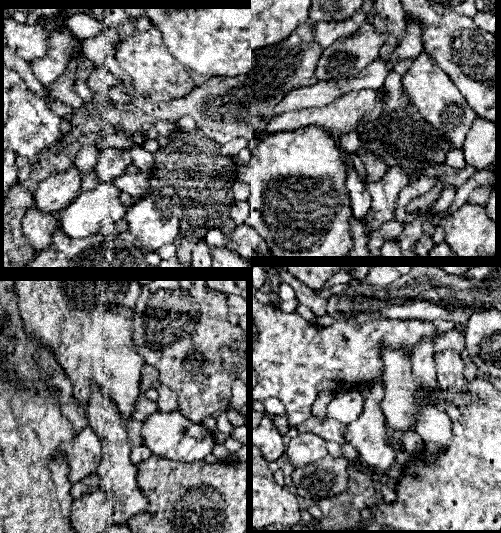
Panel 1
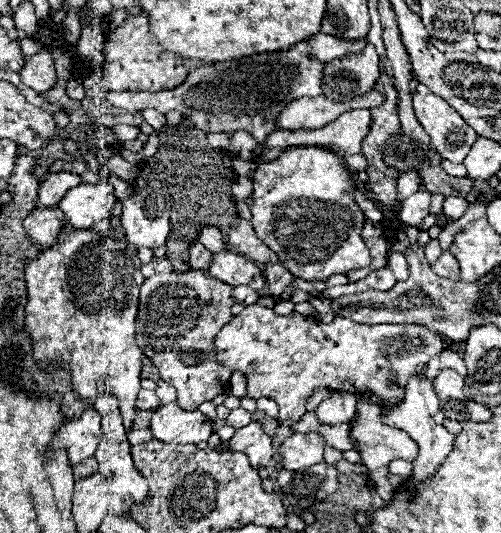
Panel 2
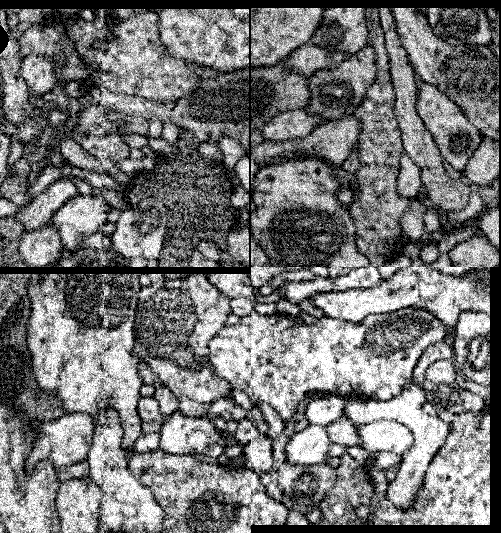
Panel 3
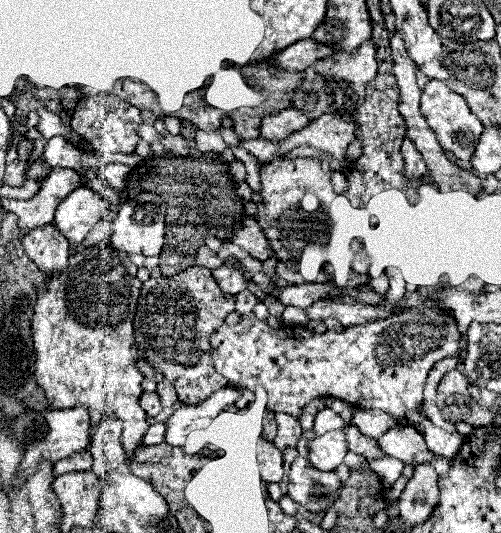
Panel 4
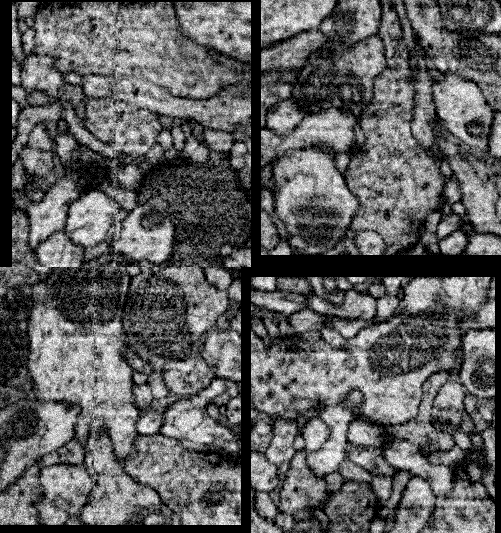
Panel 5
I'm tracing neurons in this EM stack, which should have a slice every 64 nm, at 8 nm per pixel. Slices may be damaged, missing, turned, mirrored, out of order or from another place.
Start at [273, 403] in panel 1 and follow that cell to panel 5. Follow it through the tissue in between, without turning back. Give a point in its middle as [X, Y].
[282, 451]

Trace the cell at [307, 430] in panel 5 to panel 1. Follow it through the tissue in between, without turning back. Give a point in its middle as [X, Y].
[346, 408]

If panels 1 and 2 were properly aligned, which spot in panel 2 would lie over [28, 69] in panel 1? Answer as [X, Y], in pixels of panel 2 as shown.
[23, 80]

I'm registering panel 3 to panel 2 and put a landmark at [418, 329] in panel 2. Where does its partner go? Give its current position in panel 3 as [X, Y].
[406, 318]

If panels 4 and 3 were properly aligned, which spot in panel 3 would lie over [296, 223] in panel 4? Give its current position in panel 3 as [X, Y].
[294, 231]

